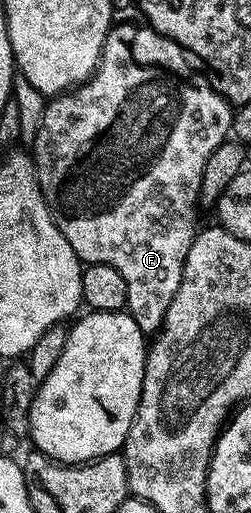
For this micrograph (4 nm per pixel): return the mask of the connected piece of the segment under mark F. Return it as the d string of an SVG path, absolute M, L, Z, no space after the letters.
M123 22L112 25L107 33L107 39L103 45L103 55L99 57L99 64L94 74L82 86L52 97L47 102L47 107L41 120L41 128L34 139L33 157L35 170L39 173L39 187L43 189L43 198L47 201L47 207L51 209L53 220L57 228L69 240L73 252L77 252L80 262L84 264L109 264L125 276L127 285L126 313L141 328L145 336L154 336L163 329L163 321L169 312L169 304L173 304L173 296L177 296L177 288L181 284L181 276L185 268L185 260L189 256L189 248L193 244L199 222L199 210L201 203L201 172L205 172L205 160L209 160L213 148L217 144L228 141L233 130L233 106L226 98L222 98L212 87L206 73L199 74L195 82L187 71L185 63L179 59L180 47L169 41L164 34L159 34L153 27L140 24L134 26L131 22Z

